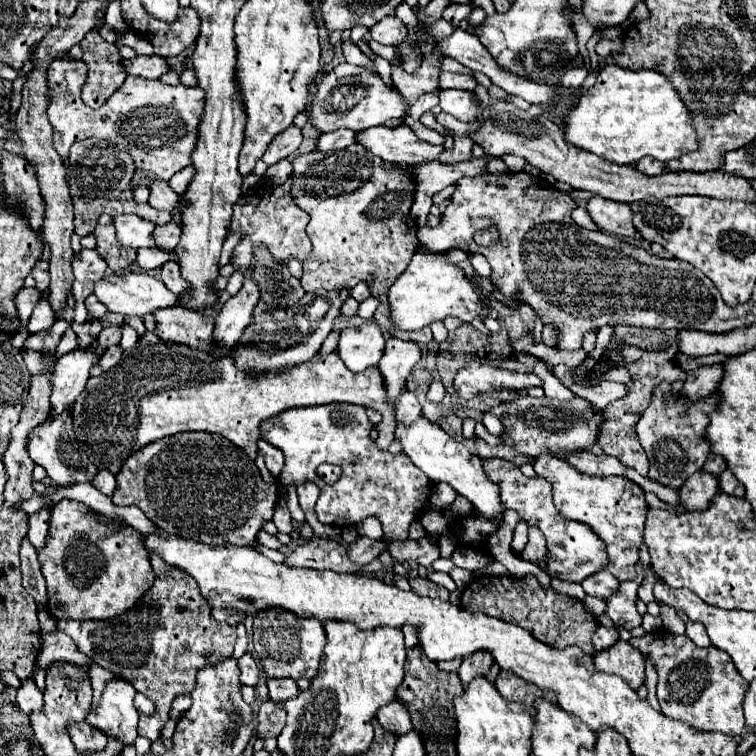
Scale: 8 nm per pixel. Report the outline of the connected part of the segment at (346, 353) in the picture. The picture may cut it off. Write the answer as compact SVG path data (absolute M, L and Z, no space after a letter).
M367 322L359 328L345 328L339 340L339 356L351 372L377 366L385 352L385 338L377 324Z

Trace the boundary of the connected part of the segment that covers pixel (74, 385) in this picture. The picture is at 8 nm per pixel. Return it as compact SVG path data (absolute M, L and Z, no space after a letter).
M75 348L57 360L53 370L53 392L51 406L53 414L61 414L75 398L85 390L89 380L89 370L99 362L101 354L93 348Z

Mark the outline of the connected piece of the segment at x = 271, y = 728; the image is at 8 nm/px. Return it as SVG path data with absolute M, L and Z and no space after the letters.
M267 700L261 704L259 708L259 716L257 716L257 730L261 738L271 738L271 736L279 736L281 728L285 726L285 708L281 708L283 702L273 702Z

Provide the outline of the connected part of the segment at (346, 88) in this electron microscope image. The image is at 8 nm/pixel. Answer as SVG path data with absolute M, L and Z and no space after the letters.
M339 64L337 72L323 76L319 84L319 94L311 110L313 126L321 132L333 132L339 128L365 130L371 126L381 126L391 118L403 118L407 112L407 102L401 92L381 80L375 68L359 68L351 64Z

